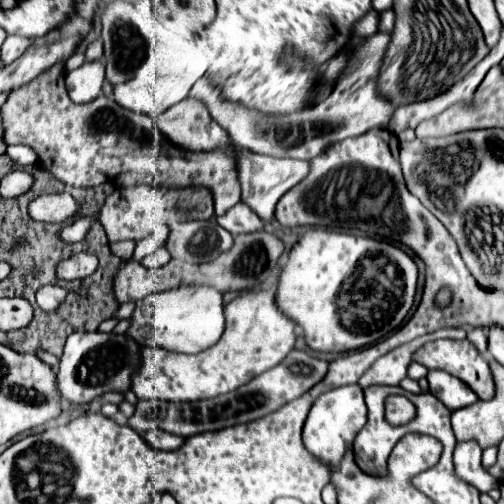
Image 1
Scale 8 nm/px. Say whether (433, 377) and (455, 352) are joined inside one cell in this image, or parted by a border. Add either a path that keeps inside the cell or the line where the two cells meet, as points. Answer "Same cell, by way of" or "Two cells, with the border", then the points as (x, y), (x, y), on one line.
Two cells, with the border (429, 371), (444, 370), (444, 372), (456, 376), (456, 378), (462, 380), (476, 392), (479, 400)

